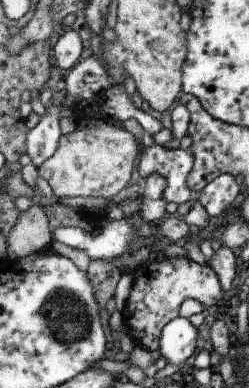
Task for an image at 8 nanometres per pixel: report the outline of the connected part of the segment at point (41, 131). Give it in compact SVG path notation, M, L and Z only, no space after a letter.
M48 106L36 127L28 131L26 153L34 166L44 164L58 148L62 136L59 123L61 118L60 106Z

